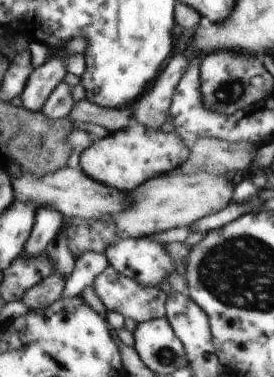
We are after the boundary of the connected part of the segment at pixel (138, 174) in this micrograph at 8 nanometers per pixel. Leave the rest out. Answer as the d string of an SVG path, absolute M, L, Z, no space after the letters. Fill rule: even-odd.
M134 122L118 132L96 139L81 153L80 164L95 181L128 194L155 176L177 171L189 154L190 148L174 131L165 132Z

